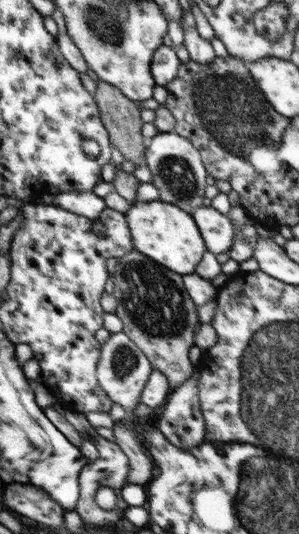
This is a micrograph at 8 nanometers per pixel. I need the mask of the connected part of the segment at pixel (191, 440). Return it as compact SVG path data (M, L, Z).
M190 377L180 388L174 390L167 398L164 404L164 410L158 420L152 420L156 427L173 443L174 446L181 448L190 448L204 441L206 432L206 422L202 414L198 401L198 377Z

